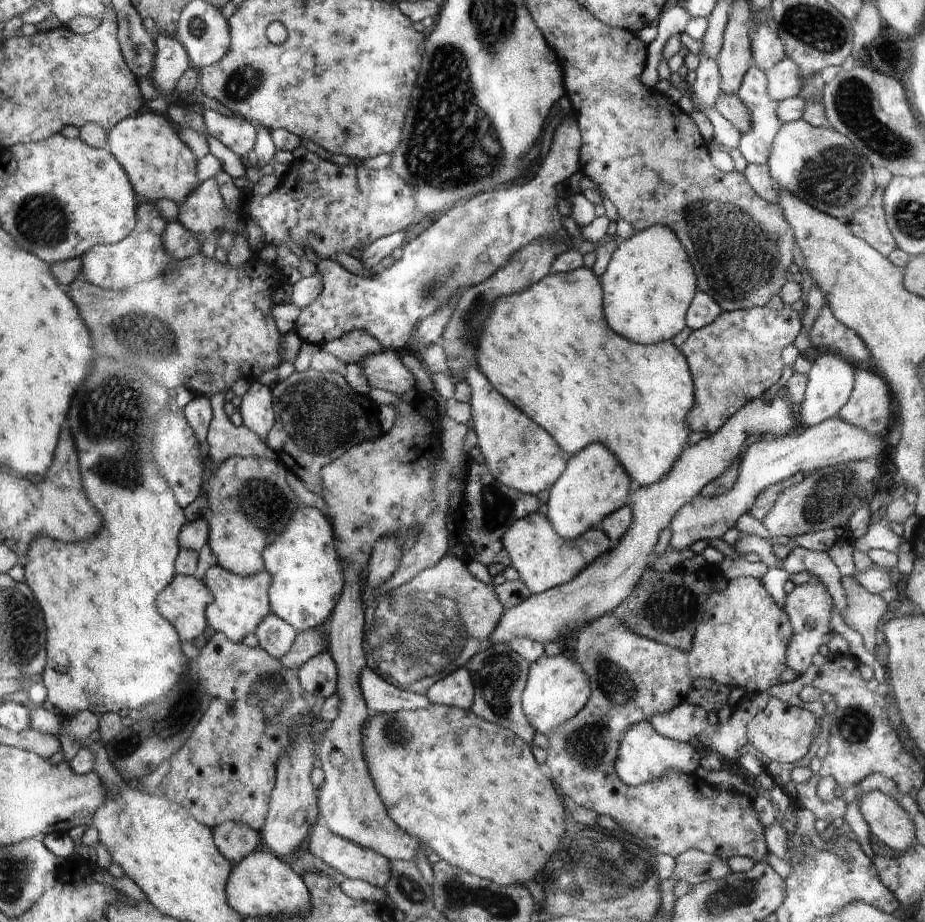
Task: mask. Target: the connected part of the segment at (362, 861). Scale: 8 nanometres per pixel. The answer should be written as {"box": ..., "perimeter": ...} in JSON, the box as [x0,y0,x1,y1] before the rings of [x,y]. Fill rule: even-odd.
{"box":[308,821,392,887],"perimeter":[[[319,821],[313,826],[308,838],[308,850],[314,854],[314,856],[326,862],[328,866],[332,866],[332,868],[336,868],[338,872],[342,872],[344,876],[352,879],[361,878],[376,887],[384,887],[390,880],[392,861],[390,861],[389,858],[383,857],[378,851],[360,846],[358,843],[334,834],[322,822]]]}

